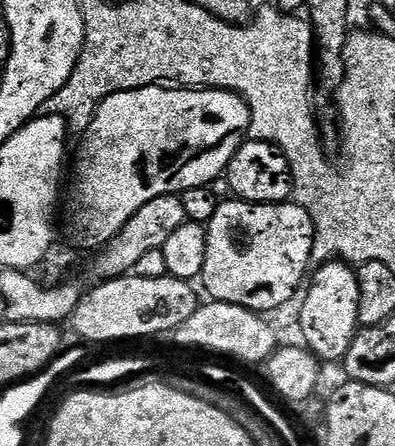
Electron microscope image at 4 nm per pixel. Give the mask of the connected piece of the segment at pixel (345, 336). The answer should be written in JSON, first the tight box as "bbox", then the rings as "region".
{"bbox":[301,261,360,364],"region":[[[344,261],[321,263],[311,272],[310,282],[307,284],[307,287],[309,292],[307,294],[306,305],[302,308],[301,321],[308,350],[314,352],[316,358],[323,361],[325,364],[339,364],[346,357],[346,353],[350,349],[350,345],[354,341],[354,337],[360,327],[359,283],[357,272]]]}

